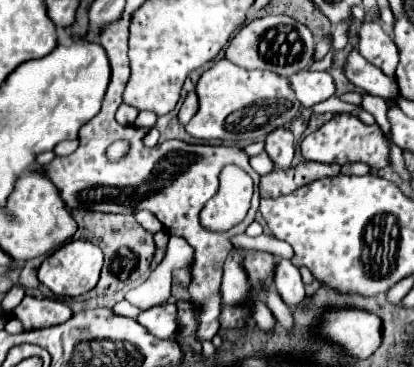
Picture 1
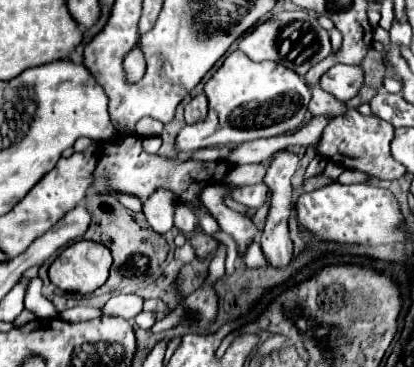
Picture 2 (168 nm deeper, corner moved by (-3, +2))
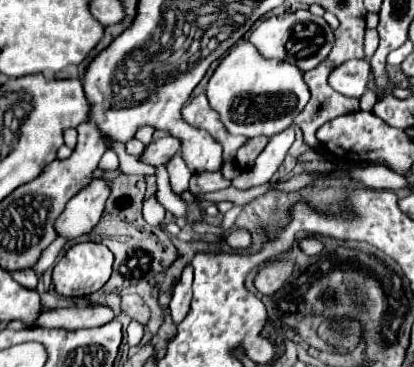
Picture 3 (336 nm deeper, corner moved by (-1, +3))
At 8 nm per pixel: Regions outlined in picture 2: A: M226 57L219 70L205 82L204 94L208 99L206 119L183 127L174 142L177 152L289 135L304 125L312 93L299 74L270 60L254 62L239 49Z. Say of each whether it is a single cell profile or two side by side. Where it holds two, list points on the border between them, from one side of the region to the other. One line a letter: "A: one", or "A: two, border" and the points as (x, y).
A: one

